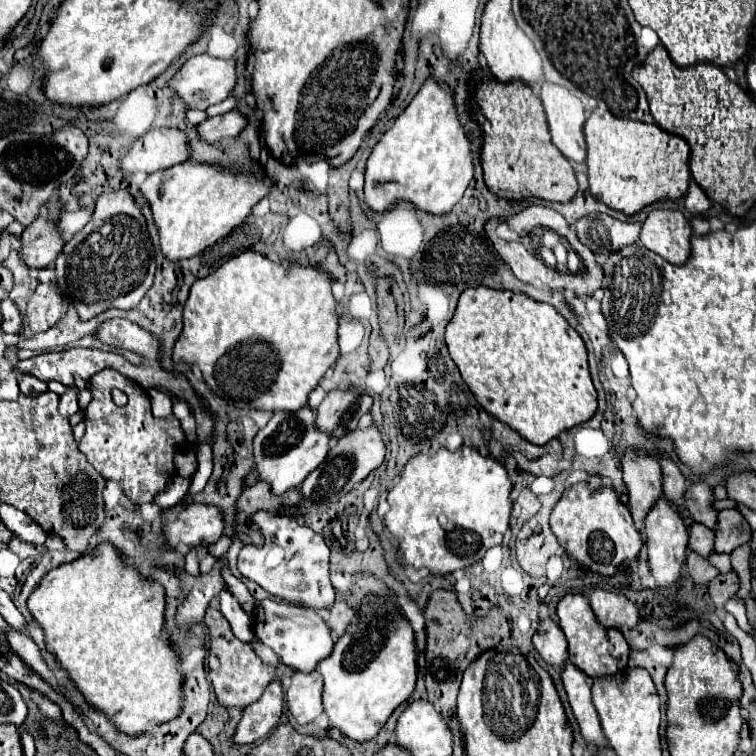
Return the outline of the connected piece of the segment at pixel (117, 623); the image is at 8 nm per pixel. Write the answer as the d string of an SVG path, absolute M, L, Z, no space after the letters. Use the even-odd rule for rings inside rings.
M101 543L91 555L49 571L29 595L27 609L45 631L47 651L55 655L87 703L101 711L117 731L137 737L177 715L183 691L177 655L173 647L161 639L165 621L163 587L125 567L111 543Z

